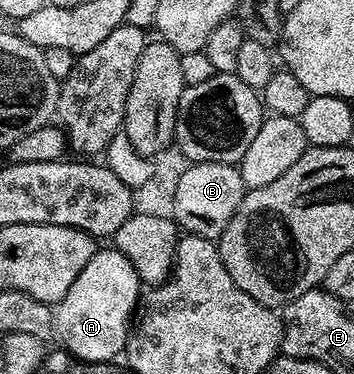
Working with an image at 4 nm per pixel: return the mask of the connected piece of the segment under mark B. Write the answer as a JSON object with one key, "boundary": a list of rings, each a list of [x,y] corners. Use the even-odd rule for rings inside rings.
{"boundary":[[[197,161],[180,173],[172,189],[171,216],[185,234],[216,241],[226,231],[245,195],[242,175],[236,165]]]}

